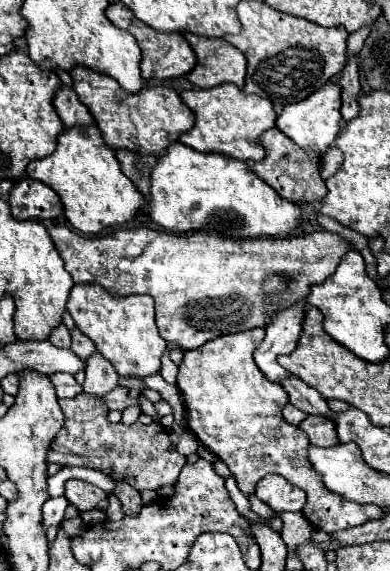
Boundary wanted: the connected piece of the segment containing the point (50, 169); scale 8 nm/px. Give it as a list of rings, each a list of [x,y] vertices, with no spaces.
[[[97,125],[65,129],[59,135],[57,149],[43,159],[31,161],[27,165],[27,175],[49,185],[61,197],[69,223],[87,235],[131,221],[145,205],[145,197],[121,173],[115,151],[105,145]]]

